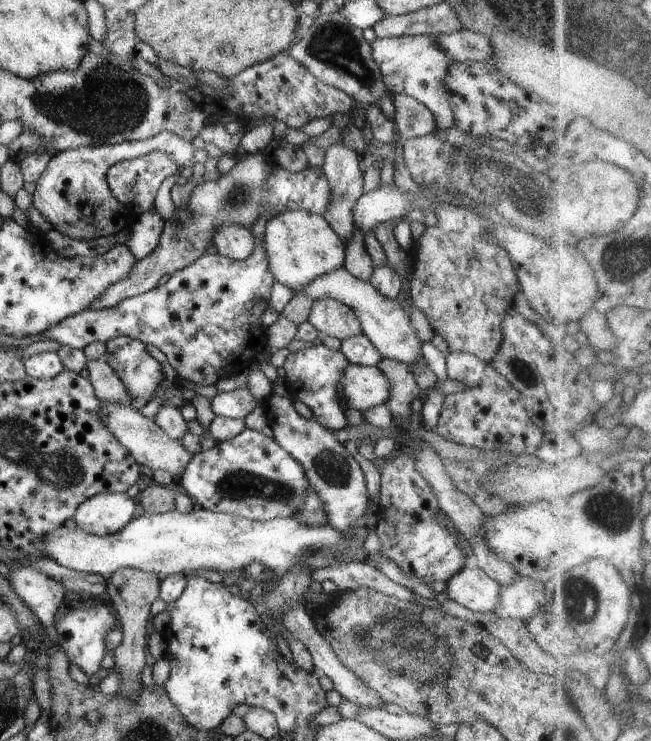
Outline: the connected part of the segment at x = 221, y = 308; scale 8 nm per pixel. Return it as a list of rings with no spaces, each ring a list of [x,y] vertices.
[[[268,210],[249,228],[254,234],[254,252],[246,260],[235,261],[218,253],[202,254],[190,266],[174,272],[165,284],[156,285],[144,294],[126,298],[112,308],[88,309],[76,316],[70,316],[56,326],[50,326],[46,332],[37,336],[37,339],[54,340],[58,344],[82,350],[93,342],[107,343],[114,337],[129,336],[158,348],[164,356],[163,360],[170,363],[179,378],[200,386],[214,386],[227,374],[248,369],[265,355],[268,345],[266,328],[260,318],[271,306],[270,292],[275,280],[266,262],[262,236],[267,222],[276,215]]]

